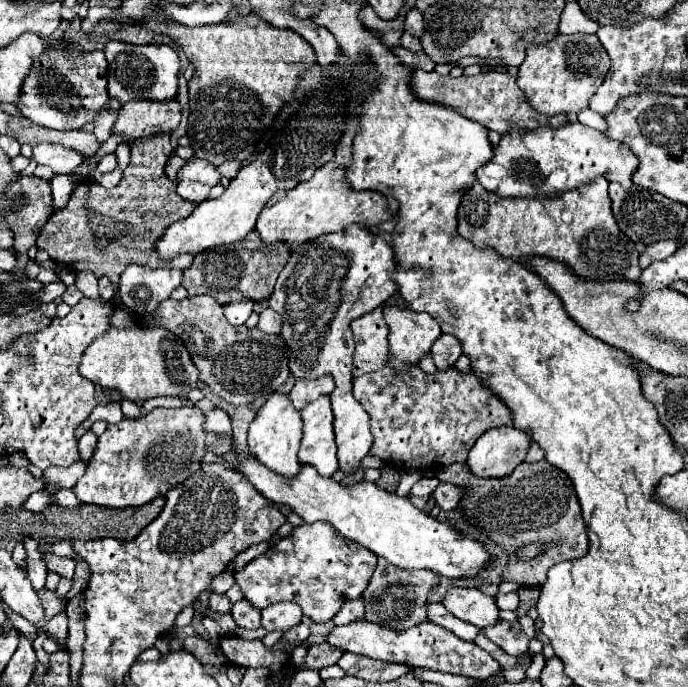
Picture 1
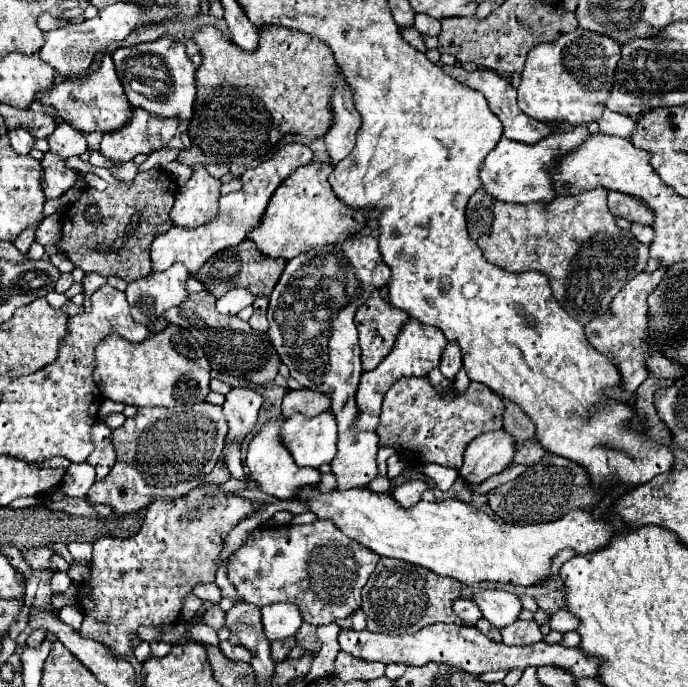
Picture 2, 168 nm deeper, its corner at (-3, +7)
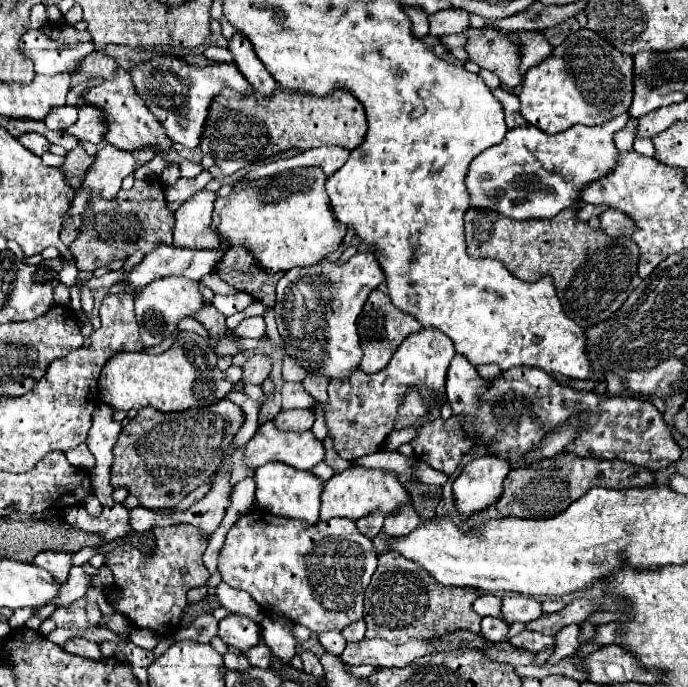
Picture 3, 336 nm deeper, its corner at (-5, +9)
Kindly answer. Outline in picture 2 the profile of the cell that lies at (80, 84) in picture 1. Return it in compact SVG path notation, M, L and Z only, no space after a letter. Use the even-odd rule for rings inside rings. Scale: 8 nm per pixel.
M104 54L102 64L98 70L92 74L86 74L82 78L68 78L62 82L54 82L40 98L38 102L54 106L64 122L72 124L80 132L102 132L106 134L108 130L120 130L124 128L130 118L132 118L132 106L124 94L124 88L118 80L114 62L110 54Z

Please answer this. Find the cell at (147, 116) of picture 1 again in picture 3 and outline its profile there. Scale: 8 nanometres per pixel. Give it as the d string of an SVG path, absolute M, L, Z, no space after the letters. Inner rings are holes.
M106 144L94 158L94 164L90 166L82 186L90 188L90 194L100 192L104 198L114 198L120 190L122 180L128 174L134 174L134 170L152 160L158 154L156 148L142 148L142 150L132 150L124 152L118 150L110 144Z

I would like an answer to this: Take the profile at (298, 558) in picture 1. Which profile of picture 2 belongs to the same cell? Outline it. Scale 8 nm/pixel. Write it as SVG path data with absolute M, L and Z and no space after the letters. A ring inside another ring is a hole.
M316 520L312 524L286 524L286 526L260 526L248 534L246 542L228 558L228 580L236 586L244 602L266 606L274 602L296 604L302 620L312 626L330 624L338 618L348 618L360 608L360 592L368 576L376 568L380 556L356 540L344 536L332 520Z

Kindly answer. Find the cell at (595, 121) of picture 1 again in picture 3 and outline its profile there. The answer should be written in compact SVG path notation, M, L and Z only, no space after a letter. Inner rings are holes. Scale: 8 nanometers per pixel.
M636 136L636 138L634 138L634 150L636 150L638 154L654 156L654 146L652 146L652 140L650 140L650 138L642 138L642 136Z

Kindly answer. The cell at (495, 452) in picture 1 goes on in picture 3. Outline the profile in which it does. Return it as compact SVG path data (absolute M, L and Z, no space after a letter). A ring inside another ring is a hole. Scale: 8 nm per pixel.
M486 454L470 460L454 480L456 508L464 516L470 516L494 504L494 500L502 494L502 482L508 472L508 462L498 456Z

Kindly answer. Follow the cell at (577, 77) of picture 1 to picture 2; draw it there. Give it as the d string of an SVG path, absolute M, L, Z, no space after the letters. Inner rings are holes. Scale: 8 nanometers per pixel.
M582 28L560 36L556 42L540 44L528 54L518 86L518 106L530 118L550 126L558 126L562 122L572 126L598 122L606 110L618 60L618 42Z

